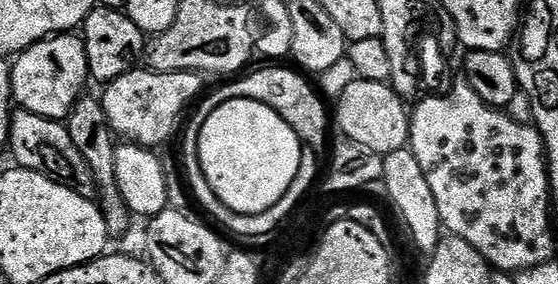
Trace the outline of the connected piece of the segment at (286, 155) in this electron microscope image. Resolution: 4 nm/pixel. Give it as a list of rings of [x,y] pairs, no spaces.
[[[223,99],[220,104],[220,107],[212,106],[205,125],[197,133],[199,167],[203,170],[205,181],[209,181],[209,189],[213,189],[213,193],[217,193],[217,197],[229,209],[239,215],[265,213],[277,205],[277,201],[285,197],[289,185],[293,185],[299,167],[303,164],[304,144],[288,123],[261,101]]]

